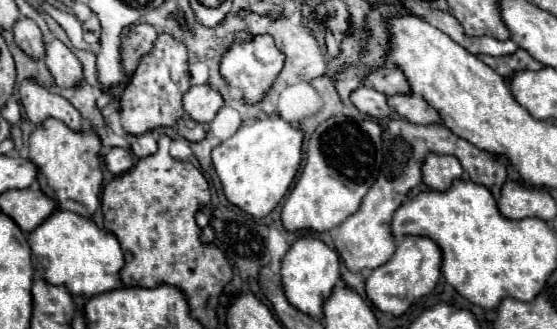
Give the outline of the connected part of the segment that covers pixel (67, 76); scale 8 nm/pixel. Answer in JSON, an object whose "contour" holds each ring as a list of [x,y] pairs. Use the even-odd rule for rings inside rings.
{"contour":[[[56,38],[46,42],[44,60],[58,86],[70,88],[82,80],[82,64],[64,42],[60,42]]]}

